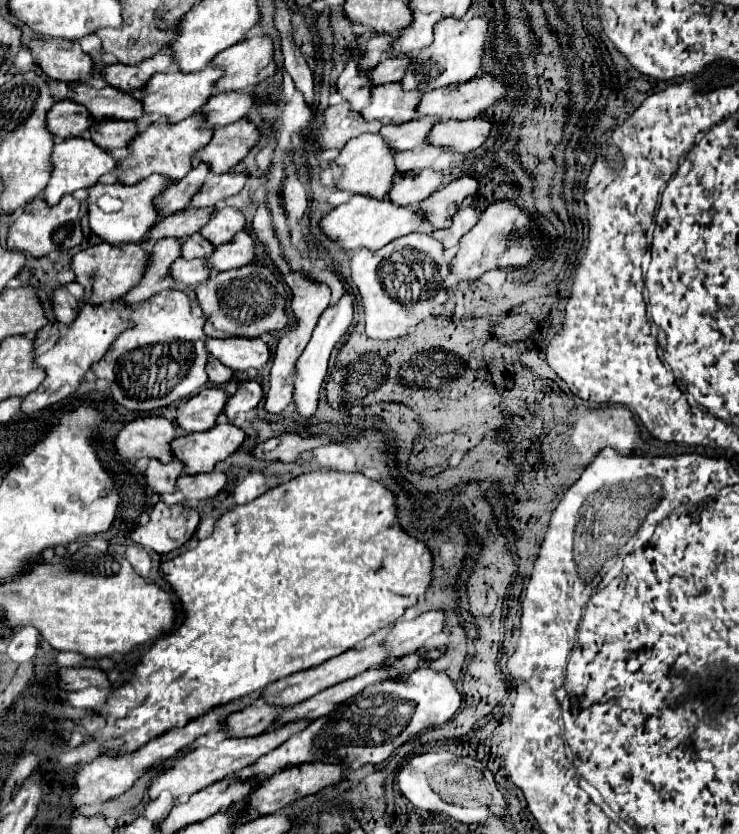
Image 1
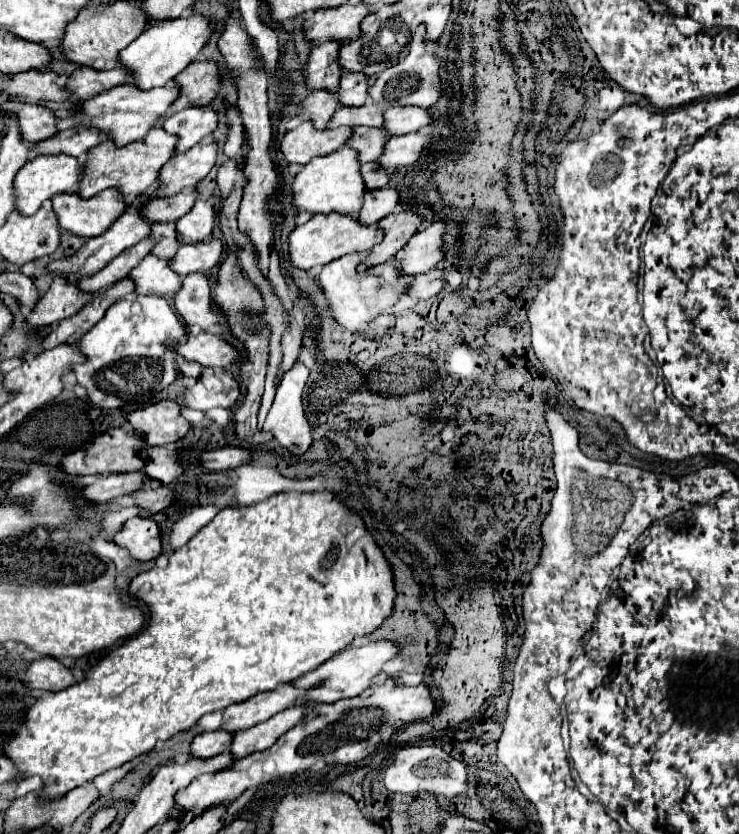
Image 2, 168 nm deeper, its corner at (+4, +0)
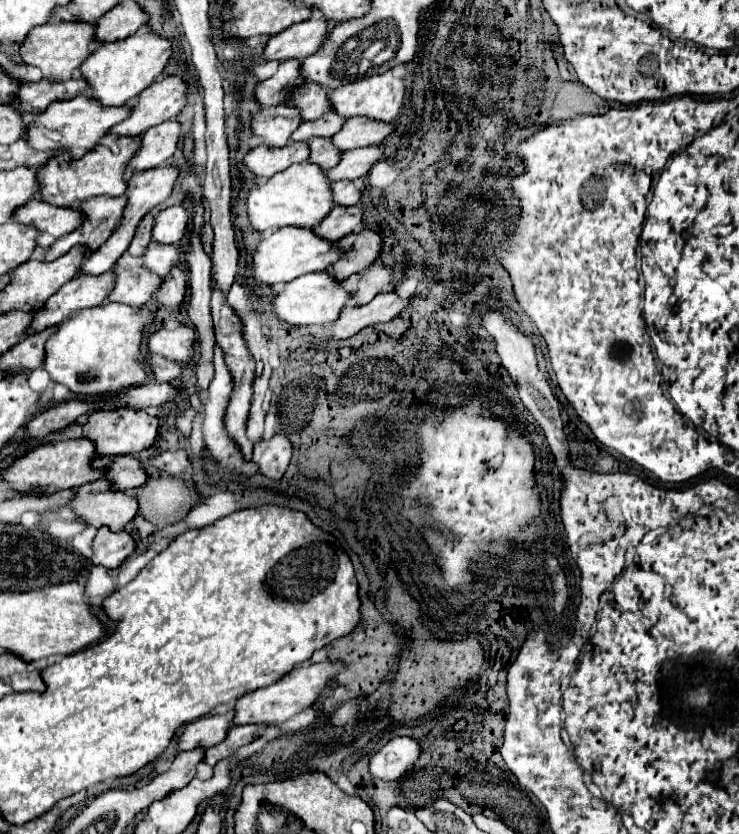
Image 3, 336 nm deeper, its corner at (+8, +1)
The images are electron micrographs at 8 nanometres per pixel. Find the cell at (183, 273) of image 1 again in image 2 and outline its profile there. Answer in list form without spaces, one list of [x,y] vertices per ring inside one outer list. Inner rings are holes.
[[[146,256],[138,266],[132,268],[128,278],[134,282],[134,294],[174,294],[180,288],[180,278],[168,268],[166,260]]]

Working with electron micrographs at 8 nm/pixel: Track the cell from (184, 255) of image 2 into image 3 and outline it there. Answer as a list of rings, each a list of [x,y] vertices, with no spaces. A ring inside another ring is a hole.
[[[150,243],[148,251],[142,255],[142,265],[146,265],[150,271],[158,273],[160,277],[166,277],[172,267],[180,263],[180,255],[184,251],[176,245],[160,245],[160,243]]]

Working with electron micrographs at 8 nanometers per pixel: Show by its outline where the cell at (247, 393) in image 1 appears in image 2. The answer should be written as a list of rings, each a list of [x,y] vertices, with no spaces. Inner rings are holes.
[[[204,368],[196,384],[188,386],[180,398],[184,408],[210,410],[210,408],[232,408],[240,396],[240,386],[226,370]]]

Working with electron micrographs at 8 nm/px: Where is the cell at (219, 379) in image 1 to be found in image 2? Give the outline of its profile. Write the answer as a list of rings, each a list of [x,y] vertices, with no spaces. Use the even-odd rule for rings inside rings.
[[[178,360],[178,374],[180,376],[196,380],[196,376],[200,376],[200,372],[202,372],[200,364],[194,364],[194,362],[188,362],[188,360]]]

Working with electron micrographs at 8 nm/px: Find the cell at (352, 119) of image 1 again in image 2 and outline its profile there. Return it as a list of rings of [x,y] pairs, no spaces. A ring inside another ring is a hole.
[[[302,122],[292,132],[286,132],[280,138],[278,150],[284,154],[286,164],[306,164],[312,158],[326,156],[336,152],[336,148],[348,144],[352,128],[336,128],[336,130],[314,130],[312,124]]]

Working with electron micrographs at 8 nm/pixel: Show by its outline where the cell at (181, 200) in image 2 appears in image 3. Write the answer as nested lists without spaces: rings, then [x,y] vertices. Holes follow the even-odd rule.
[[[94,197],[80,203],[80,209],[86,213],[84,223],[66,239],[56,239],[48,249],[44,261],[52,261],[68,253],[74,245],[86,245],[88,249],[98,249],[112,235],[114,227],[120,225],[124,207],[126,207],[126,197]]]

